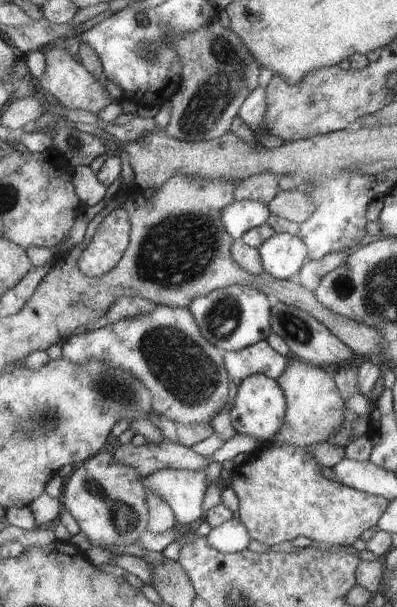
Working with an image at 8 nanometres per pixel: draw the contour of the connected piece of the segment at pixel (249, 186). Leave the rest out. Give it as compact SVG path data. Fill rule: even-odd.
M256 173L235 185L234 200L260 201L267 205L280 191L279 178L274 173Z

